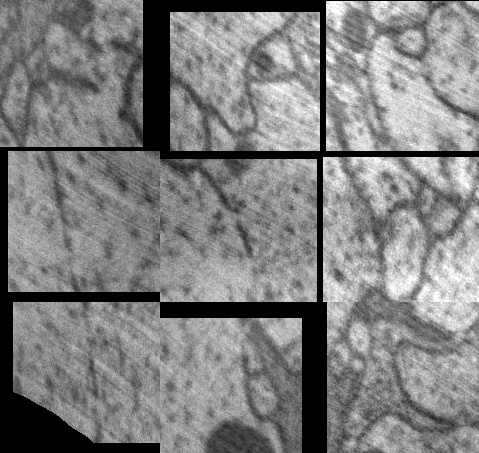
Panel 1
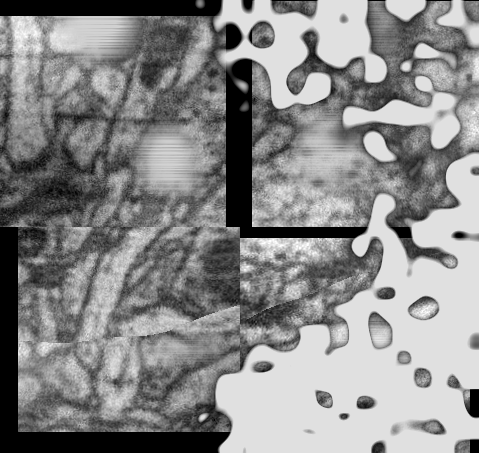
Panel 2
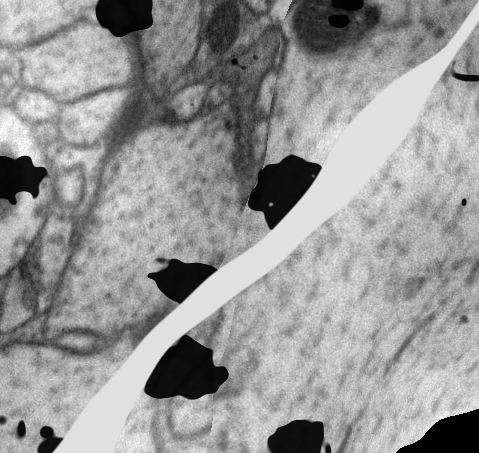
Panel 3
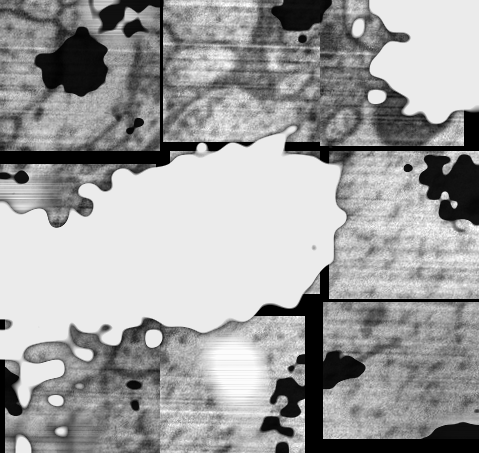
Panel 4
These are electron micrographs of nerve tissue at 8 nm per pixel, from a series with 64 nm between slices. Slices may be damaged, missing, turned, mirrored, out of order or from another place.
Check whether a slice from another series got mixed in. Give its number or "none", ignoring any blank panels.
2

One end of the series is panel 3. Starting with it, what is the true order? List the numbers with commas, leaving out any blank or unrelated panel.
3, 4, 1

